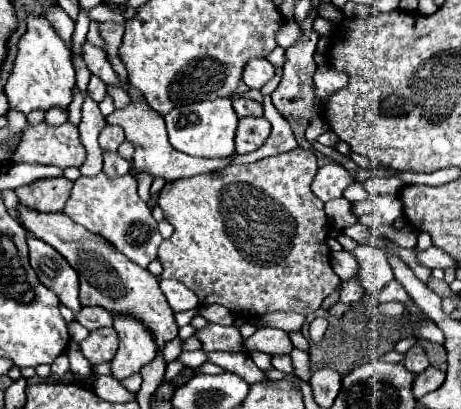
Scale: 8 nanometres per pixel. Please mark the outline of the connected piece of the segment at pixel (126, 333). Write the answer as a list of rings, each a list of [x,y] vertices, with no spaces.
[[[116,313],[114,329],[118,331],[120,347],[116,357],[112,359],[112,377],[124,379],[140,371],[142,365],[150,363],[156,357],[158,347],[154,335],[138,317],[132,317],[128,313]]]

